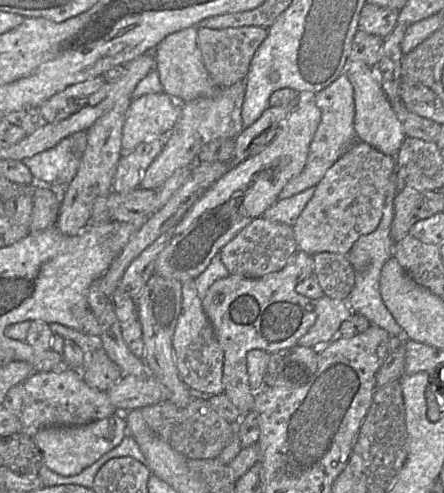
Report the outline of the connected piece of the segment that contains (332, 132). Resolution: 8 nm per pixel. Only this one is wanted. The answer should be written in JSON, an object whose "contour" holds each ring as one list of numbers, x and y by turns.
{"contour":[[343,72,329,86,315,94,314,102,320,108,321,121,310,144,306,165,297,176,285,185,278,200,289,198,310,187,315,187,323,179,327,170,357,141,354,128,354,90,346,72]]}

